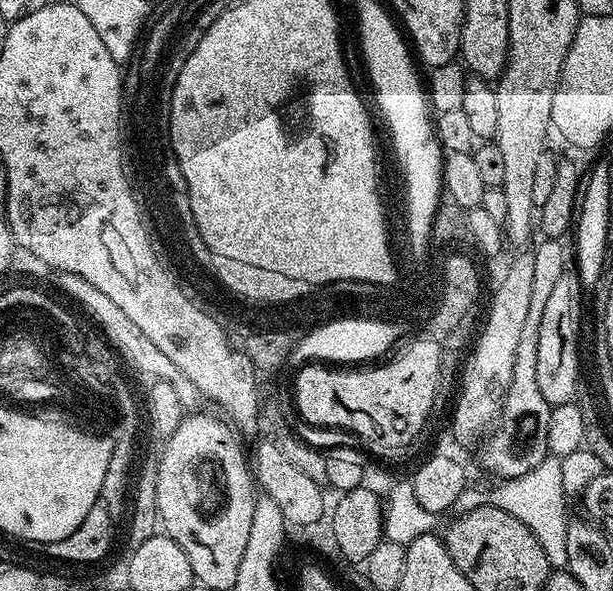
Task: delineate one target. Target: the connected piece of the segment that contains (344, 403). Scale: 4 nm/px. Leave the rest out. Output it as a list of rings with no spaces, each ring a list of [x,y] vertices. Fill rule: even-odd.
[[[418,336],[412,341],[406,350],[398,349],[390,362],[369,364],[364,368],[334,368],[329,364],[302,365],[295,374],[296,413],[301,413],[313,426],[350,430],[373,450],[388,452],[412,442],[426,429],[425,421],[430,421],[436,388],[443,378],[443,347],[440,343],[423,340]]]

